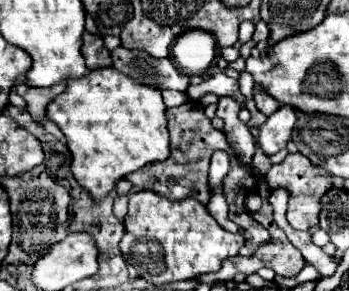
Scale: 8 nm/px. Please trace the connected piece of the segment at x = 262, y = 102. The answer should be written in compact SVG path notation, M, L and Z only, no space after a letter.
M255 92L255 104L257 104L257 110L263 112L265 116L271 116L281 106L277 100L273 100L271 96L267 96L263 92Z

